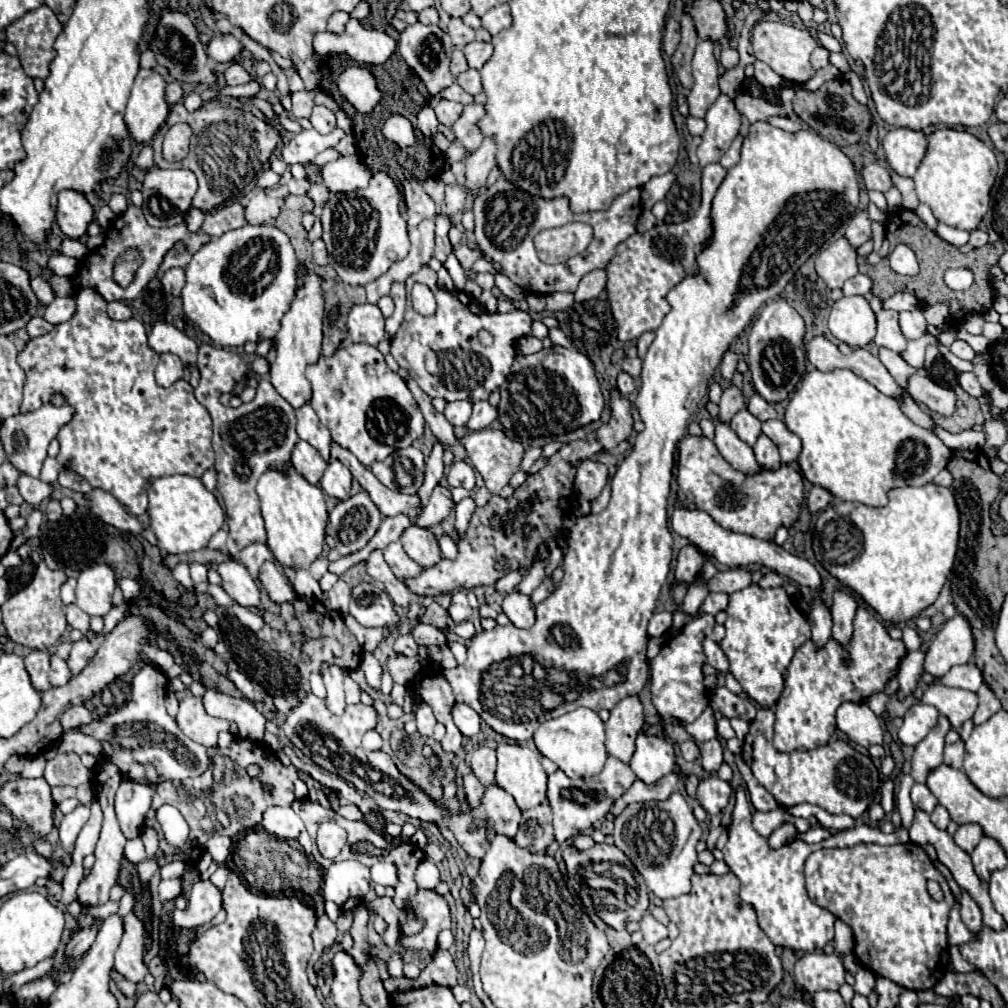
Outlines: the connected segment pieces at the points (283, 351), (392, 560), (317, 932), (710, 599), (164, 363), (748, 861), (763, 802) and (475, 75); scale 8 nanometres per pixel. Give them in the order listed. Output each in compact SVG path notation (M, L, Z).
M298 268L296 280L298 280L296 296L280 322L280 332L274 338L276 360L272 362L272 368L270 368L270 384L292 408L300 408L310 400L310 382L306 380L304 370L308 364L312 364L320 356L322 316L324 316L324 296L322 296L320 276L308 268Z
M392 542L388 544L388 548L384 550L384 560L390 566L390 570L394 572L396 578L410 578L410 576L418 576L420 574L420 566L404 552L400 542Z
M324 914L318 918L316 928L312 932L312 940L314 945L314 952L308 962L308 979L312 984L316 984L316 972L314 964L320 958L326 946L332 946L336 940L336 924Z
M708 594L704 604L700 606L698 614L712 614L712 616L716 616L720 610L726 610L728 600L730 600L730 594Z
M160 354L160 362L156 368L156 382L164 388L174 384L184 376L184 364L174 354Z
M742 788L736 790L736 806L732 812L732 824L728 826L728 842L724 846L724 862L728 864L730 872L736 874L740 880L740 904L750 904L756 910L758 916L758 926L764 930L764 934L770 938L774 946L786 946L792 950L802 950L802 952L812 952L816 948L824 948L824 928L828 930L828 910L820 908L814 904L806 892L806 882L804 882L804 862L810 856L810 852L820 850L824 842L820 844L808 844L800 838L792 840L788 846L782 848L772 848L768 844L768 838L760 836L754 826L752 826L752 812L750 812L750 802L746 798L746 792Z
M736 756L736 766L738 766L738 770L742 772L742 776L744 776L746 784L748 784L750 802L754 804L754 808L756 808L756 810L776 810L776 808L778 808L778 802L774 800L774 796L772 796L764 786L760 786L760 784L754 780L750 768L746 766L746 762L744 762L740 756Z
M466 70L462 76L456 78L456 82L466 90L470 92L472 96L480 94L482 92L482 84L480 84L480 72L478 70Z

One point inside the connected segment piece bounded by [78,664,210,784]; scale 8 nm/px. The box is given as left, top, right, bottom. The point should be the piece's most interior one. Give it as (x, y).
(141, 738)

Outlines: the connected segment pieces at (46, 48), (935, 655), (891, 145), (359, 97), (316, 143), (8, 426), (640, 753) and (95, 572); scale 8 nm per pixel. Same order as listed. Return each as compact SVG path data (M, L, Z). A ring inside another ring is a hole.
M48 6L24 14L6 28L6 38L16 46L22 68L30 78L46 78L58 32L62 32L62 24Z
M956 614L936 634L932 646L926 652L926 672L932 676L944 676L956 664L968 664L974 658L974 634L970 622Z
M894 128L890 130L884 140L882 148L886 154L888 164L900 176L914 176L916 168L920 166L922 158L926 156L928 138L920 130L912 128Z
M346 68L338 80L338 88L344 98L360 112L372 112L376 102L380 100L380 90L376 88L374 76L366 68Z
M314 128L312 130L302 130L300 134L296 134L282 150L282 160L292 166L296 162L300 164L306 164L306 162L312 162L316 158L316 154L320 154L322 150L330 148L330 146L336 146L342 138L346 136L345 132L342 132L340 128L336 128L334 132L322 136L318 134Z
M44 404L38 410L18 414L18 416L12 416L12 418L4 420L2 422L2 442L4 442L8 462L12 462L20 472L38 478L42 462L46 458L46 450L48 450L50 440L56 438L60 428L64 424L68 424L72 418L74 418L74 408L70 404L62 404L62 406Z
M642 732L638 734L636 752L630 760L630 768L642 782L654 784L662 776L674 772L674 766L676 766L676 754L670 742L658 736L646 736Z
M96 564L80 572L76 586L76 606L88 616L104 618L112 610L116 576L110 566Z

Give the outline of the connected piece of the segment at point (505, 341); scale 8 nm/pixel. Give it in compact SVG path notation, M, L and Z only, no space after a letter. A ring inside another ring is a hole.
M422 266L414 276L410 276L406 280L406 290L408 290L408 308L406 308L406 316L400 330L392 338L390 354L396 358L396 362L402 368L406 368L414 376L418 386L430 398L440 396L448 402L488 400L490 392L498 388L504 382L506 374L510 372L512 360L516 356L518 338L530 334L532 318L528 316L528 312L514 310L510 314L500 314L500 312L488 314L466 292L440 290L436 286L436 272L430 266ZM416 282L426 284L436 296L438 308L432 316L422 316L412 306L410 292ZM480 328L488 330L494 336L492 346L482 346L478 342Z

